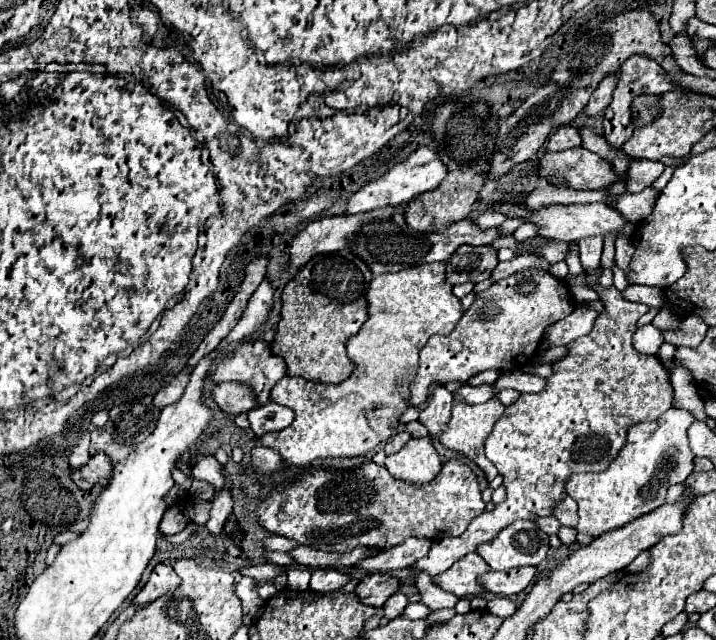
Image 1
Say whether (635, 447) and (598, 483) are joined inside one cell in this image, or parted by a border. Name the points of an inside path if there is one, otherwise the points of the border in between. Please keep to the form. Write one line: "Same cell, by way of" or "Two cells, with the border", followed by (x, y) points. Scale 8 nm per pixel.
Same cell, by way of (634, 465)

